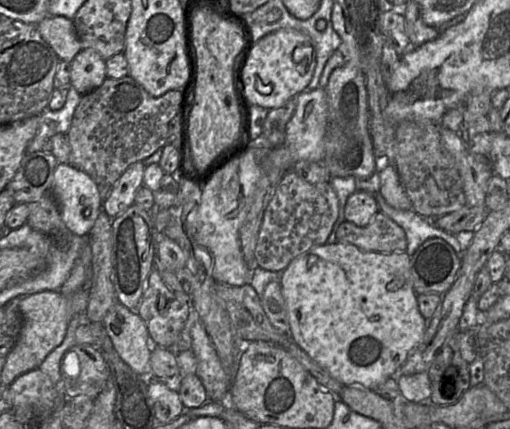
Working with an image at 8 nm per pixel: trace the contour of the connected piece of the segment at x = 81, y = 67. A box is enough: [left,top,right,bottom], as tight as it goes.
[70,49,107,96]

